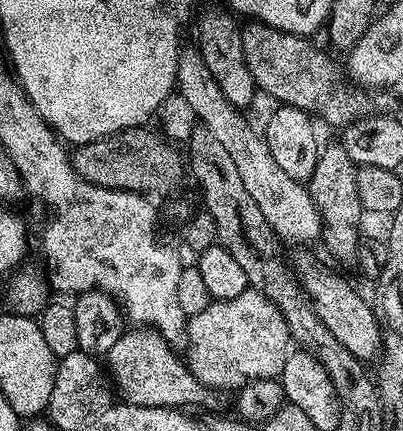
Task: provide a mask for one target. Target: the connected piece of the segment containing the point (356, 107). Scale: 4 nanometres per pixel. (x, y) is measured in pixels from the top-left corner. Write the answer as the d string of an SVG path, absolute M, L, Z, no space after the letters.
M251 20L249 23L243 24L240 29L240 36L242 38L242 46L244 47L244 59L248 63L248 71L252 71L252 79L254 80L255 86L259 90L262 89L270 97L275 97L275 102L281 103L283 105L291 105L297 109L303 109L306 113L313 115L319 122L327 121L330 125L342 125L341 127L349 127L354 124L355 121L359 121L362 117L371 116L372 110L370 109L374 105L374 101L369 92L363 86L355 83L353 80L348 79L347 74L344 72L343 66L342 69L329 57L331 54L329 52L321 53L316 46L313 45L313 40L307 39L305 37L297 37L294 33L283 33L281 29L273 29L270 25L263 25L262 22Z

